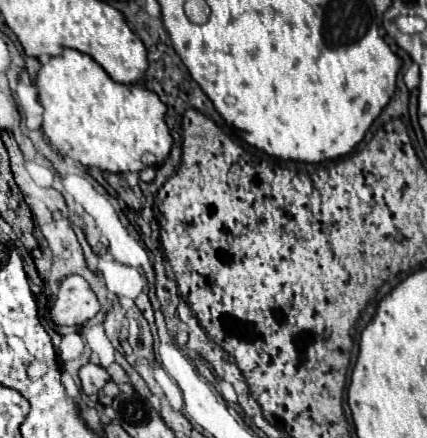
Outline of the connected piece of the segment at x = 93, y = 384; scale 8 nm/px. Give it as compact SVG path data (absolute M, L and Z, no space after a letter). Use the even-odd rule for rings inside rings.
M88 362L86 366L80 368L78 372L80 382L82 382L82 390L90 396L90 394L98 394L98 390L110 380L110 376L106 374L106 370L102 366L96 366L92 362Z

